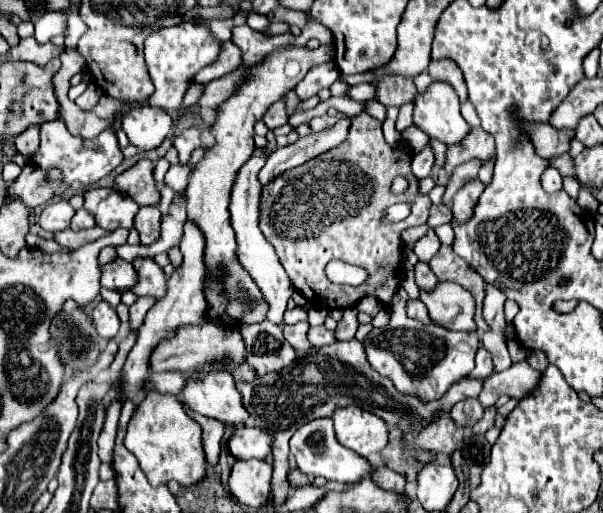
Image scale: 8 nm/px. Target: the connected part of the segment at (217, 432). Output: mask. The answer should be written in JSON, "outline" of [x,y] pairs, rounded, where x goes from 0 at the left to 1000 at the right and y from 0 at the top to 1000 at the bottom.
{"outline":[[[310,797],[310,805],[337,836],[337,875],[340,875],[343,906],[360,906],[360,899],[363,899],[363,875],[367,875],[367,852],[370,852],[373,828],[367,821],[360,821],[360,817],[347,817],[340,809],[327,809],[327,805],[320,805],[313,797]]]}

